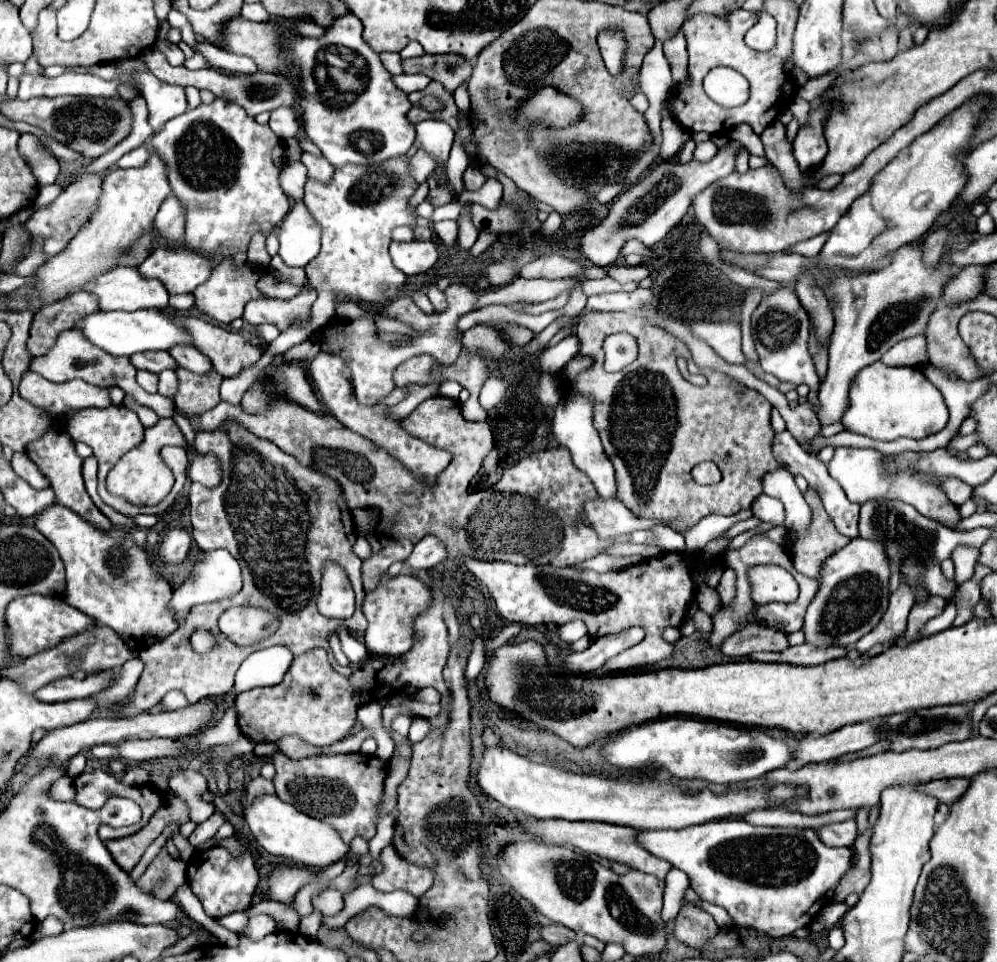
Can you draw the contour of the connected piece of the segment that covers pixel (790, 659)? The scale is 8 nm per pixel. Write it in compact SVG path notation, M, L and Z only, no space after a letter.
M800 644L800 646L786 648L784 652L758 652L758 654L752 654L752 660L784 662L784 664L796 664L796 666L816 666L816 664L824 664L842 656L846 656L846 648L842 646L818 648L812 644Z

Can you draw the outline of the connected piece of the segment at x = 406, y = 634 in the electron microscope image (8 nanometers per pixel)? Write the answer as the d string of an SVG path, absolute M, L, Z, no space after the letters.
M384 576L378 584L376 592L366 594L364 600L364 616L368 620L368 630L364 636L364 644L370 654L380 656L396 656L404 654L412 648L412 636L414 636L414 620L422 612L428 610L432 602L432 590L414 576L396 576L388 578Z

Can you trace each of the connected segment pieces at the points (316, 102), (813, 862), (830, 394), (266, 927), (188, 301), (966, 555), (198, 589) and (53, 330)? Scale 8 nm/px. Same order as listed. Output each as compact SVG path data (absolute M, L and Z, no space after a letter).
M352 12L340 16L322 38L292 38L286 42L292 52L292 62L300 66L300 106L308 138L322 150L324 158L342 168L344 164L372 166L384 160L402 156L414 144L414 126L408 122L406 112L412 108L406 92L394 86L392 74L382 66L380 58L362 38L362 22Z
M712 820L712 822L704 822L704 824L696 824L696 826L688 826L688 828L682 828L682 830L644 830L640 832L640 844L652 852L654 856L658 858L664 858L668 860L674 868L686 872L690 876L690 882L692 882L692 890L706 902L710 904L718 904L722 908L728 910L728 914L734 918L734 924L736 926L744 926L744 928L754 928L754 930L760 930L764 934L770 934L772 938L780 938L780 936L790 936L794 930L798 928L806 928L808 922L814 922L814 918L818 916L820 908L824 906L824 900L826 904L832 902L834 898L834 888L838 884L838 880L852 868L852 858L854 858L854 850L852 848L830 848L826 846L820 838L818 838L818 832L816 830L810 830L810 828L762 828L762 826L752 826L748 824L746 820Z
M922 242L908 244L896 250L896 254L892 256L892 264L882 268L880 272L848 274L836 270L834 280L826 278L824 270L818 268L816 258L806 258L800 254L776 252L776 254L744 256L742 252L732 252L732 250L720 250L720 254L724 260L732 264L738 264L768 280L778 280L782 284L794 282L802 272L806 272L816 278L822 290L826 290L826 296L830 298L832 312L836 318L836 326L828 348L830 352L828 374L818 392L820 426L840 422L840 416L844 416L844 412L848 410L848 388L852 386L852 380L856 378L856 372L860 372L860 368L866 368L868 364L880 360L882 354L890 350L896 342L926 332L928 316L940 304L946 282L956 278L962 270L962 268L952 268L952 264L944 264L944 256L938 260L936 268L928 268L922 260Z
M256 914L250 918L250 924L242 934L252 938L252 940L260 940L266 934L270 934L272 930L274 930L274 918L268 914Z
M192 294L170 296L170 308L174 308L174 310L188 310L192 304L194 304L194 296Z
M960 546L956 552L952 552L952 560L955 567L955 582L957 585L969 580L975 571L976 562L978 562L978 552L980 548L968 548Z
M212 550L212 552L202 552L202 558L198 560L198 564L194 566L194 578L188 580L186 584L182 584L180 588L174 590L174 596L170 600L170 610L174 614L176 624L180 626L180 620L184 620L184 616L190 612L190 608L194 604L202 604L202 602L216 602L222 600L226 596L236 594L242 588L242 578L240 578L240 564L238 560L234 560L234 556L228 550Z
M74 292L64 300L44 306L40 312L34 314L34 322L30 328L30 340L28 340L30 354L44 356L44 352L52 348L60 332L64 332L66 328L68 330L74 328L76 320L82 320L84 316L92 312L100 312L100 308L96 304L96 296L90 296L88 292Z

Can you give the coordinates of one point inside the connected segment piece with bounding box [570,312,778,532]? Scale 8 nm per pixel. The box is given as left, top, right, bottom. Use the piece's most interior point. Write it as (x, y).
(655, 426)

